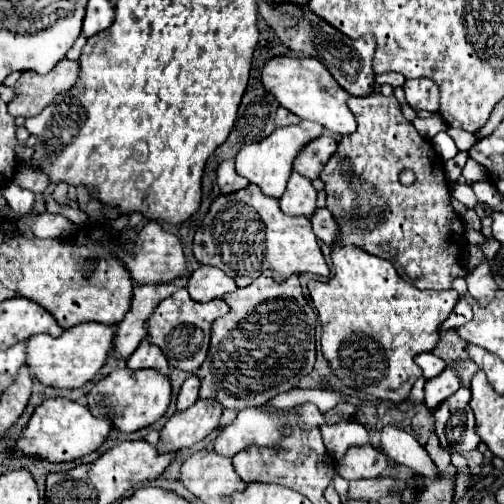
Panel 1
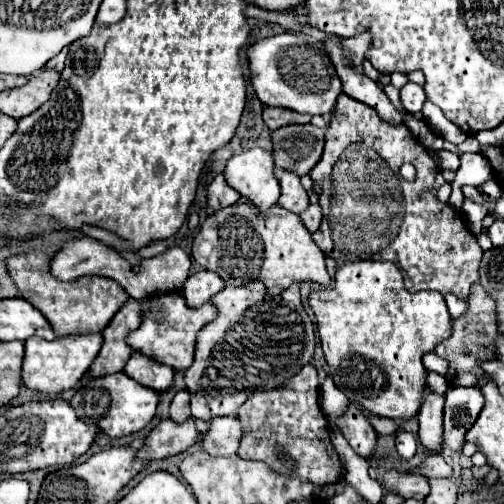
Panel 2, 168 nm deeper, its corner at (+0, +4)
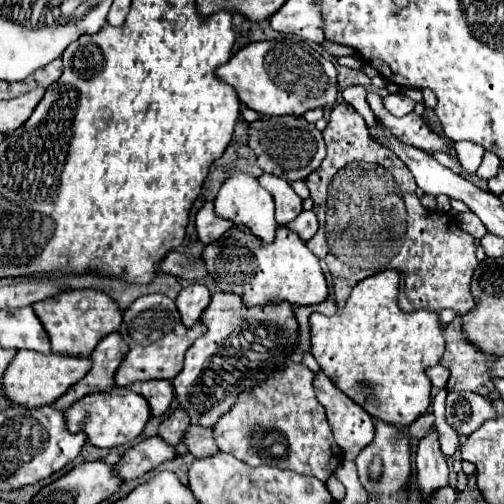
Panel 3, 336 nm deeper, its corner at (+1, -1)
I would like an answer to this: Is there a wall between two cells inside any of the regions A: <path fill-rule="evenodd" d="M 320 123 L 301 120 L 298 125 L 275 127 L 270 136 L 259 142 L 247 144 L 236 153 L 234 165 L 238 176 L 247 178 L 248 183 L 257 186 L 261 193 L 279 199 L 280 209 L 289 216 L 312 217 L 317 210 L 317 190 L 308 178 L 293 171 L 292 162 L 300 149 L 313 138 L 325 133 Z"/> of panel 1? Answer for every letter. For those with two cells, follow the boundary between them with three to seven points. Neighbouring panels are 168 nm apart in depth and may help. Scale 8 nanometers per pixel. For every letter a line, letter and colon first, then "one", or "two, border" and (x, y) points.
A: two, border (292, 170), (289, 174), (285, 190), (279, 199)

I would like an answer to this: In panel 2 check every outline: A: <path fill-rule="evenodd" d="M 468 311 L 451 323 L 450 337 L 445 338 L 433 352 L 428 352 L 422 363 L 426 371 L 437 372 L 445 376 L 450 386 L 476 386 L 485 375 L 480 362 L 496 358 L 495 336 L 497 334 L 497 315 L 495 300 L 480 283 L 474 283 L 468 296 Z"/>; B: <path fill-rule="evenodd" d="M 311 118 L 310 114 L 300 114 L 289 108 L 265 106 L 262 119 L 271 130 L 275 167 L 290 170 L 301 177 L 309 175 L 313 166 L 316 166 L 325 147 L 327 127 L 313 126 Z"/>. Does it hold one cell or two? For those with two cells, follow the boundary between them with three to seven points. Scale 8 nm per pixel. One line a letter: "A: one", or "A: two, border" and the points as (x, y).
A: two, border (433, 352), (448, 363), (445, 376)
B: two, border (310, 123), (292, 123), (271, 131)

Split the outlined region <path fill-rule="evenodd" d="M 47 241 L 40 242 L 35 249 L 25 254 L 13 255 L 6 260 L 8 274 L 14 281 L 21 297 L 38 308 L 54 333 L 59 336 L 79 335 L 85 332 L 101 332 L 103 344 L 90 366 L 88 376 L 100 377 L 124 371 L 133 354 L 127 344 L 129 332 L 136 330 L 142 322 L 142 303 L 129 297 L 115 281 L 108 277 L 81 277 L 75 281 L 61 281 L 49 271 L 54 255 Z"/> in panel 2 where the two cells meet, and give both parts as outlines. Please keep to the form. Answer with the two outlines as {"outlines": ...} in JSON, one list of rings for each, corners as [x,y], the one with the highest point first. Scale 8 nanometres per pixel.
{"outlines":[[[[44,241],[44,244],[40,242],[35,249],[25,254],[10,256],[6,260],[8,274],[20,290],[19,295],[46,316],[57,337],[104,331],[116,312],[126,304],[129,294],[108,277],[81,277],[75,281],[58,280],[49,271],[49,265],[57,254],[52,249],[52,246]]],[[[129,297],[122,309],[116,312],[104,331],[100,352],[90,366],[88,376],[100,377],[124,371],[133,354],[127,344],[129,332],[136,330],[142,322],[142,303]]]]}

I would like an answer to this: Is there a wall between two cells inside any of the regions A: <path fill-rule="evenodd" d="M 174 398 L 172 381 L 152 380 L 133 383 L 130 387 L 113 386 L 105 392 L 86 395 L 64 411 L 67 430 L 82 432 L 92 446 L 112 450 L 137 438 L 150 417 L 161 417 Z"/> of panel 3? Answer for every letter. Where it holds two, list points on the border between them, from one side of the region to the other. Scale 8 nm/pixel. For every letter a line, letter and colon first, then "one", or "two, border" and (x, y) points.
A: two, border (129, 388), (140, 394), (146, 401), (151, 416)

